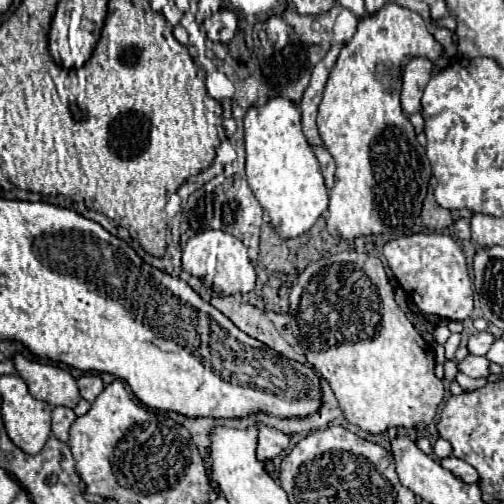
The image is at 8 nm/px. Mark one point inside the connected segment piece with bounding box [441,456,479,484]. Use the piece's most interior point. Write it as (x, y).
(460, 468)

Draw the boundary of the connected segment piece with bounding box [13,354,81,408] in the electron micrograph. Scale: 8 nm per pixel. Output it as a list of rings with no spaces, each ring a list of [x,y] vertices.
[[[17,354],[13,358],[13,364],[15,364],[19,376],[27,382],[33,398],[43,400],[53,408],[55,406],[75,408],[77,402],[81,400],[77,382],[69,370],[55,368],[53,364],[29,362],[21,354]]]

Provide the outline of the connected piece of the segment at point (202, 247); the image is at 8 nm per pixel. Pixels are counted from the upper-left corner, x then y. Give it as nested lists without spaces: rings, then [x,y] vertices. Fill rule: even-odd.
[[[221,230],[201,232],[191,238],[183,250],[183,270],[191,276],[203,280],[209,288],[211,296],[229,296],[229,294],[245,294],[255,288],[255,270],[247,258],[247,248],[241,240]]]

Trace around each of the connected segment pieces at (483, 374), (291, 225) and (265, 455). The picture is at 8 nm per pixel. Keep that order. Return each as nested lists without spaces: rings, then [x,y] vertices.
[[[469,354],[465,362],[459,362],[459,370],[471,378],[487,378],[489,376],[489,360],[485,356]]]
[[[273,98],[261,108],[245,114],[247,182],[271,218],[271,226],[283,238],[297,238],[313,228],[329,206],[329,192],[319,170],[319,162],[301,130],[301,114],[287,98]]]
[[[261,426],[259,436],[257,436],[257,458],[271,460],[271,458],[279,456],[289,446],[289,442],[291,442],[291,436],[283,434],[279,430]]]

